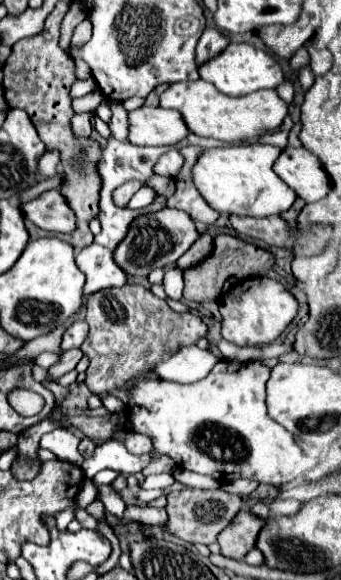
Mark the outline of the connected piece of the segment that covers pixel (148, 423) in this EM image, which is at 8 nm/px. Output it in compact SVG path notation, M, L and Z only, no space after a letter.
M219 360L219 364L213 366L213 370L199 382L193 384L177 384L177 382L167 382L159 378L143 378L139 380L131 390L129 390L129 404L127 404L127 414L129 414L129 432L135 434L145 434L153 442L153 450L149 454L135 456L127 452L125 444L121 438L111 438L105 444L99 444L93 452L91 458L85 458L81 470L85 478L93 478L97 472L109 468L119 474L137 474L141 472L153 458L165 454L169 456L177 466L197 472L197 474L207 474L215 478L217 482L225 484L235 478L249 478L257 480L263 484L273 484L281 486L297 476L305 474L319 462L319 452L315 446L299 442L291 432L287 432L283 426L279 426L275 420L269 418L267 408L265 408L265 384L271 376L271 368L261 364L259 360L251 362L231 362L231 360Z

